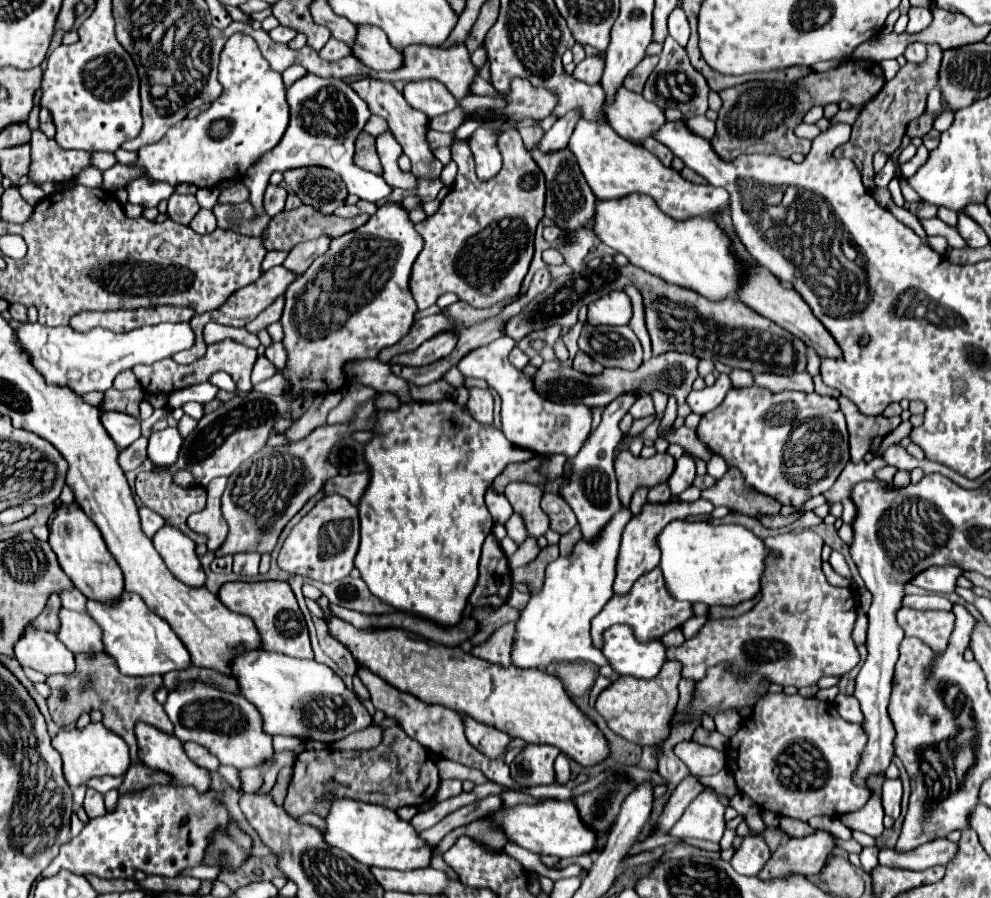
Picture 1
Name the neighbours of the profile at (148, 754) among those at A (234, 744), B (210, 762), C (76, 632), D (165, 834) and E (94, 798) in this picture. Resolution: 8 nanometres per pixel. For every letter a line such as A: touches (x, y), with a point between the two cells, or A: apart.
A: touches (178, 738)
B: touches (192, 760)
C: apart
D: touches (190, 786)
E: apart

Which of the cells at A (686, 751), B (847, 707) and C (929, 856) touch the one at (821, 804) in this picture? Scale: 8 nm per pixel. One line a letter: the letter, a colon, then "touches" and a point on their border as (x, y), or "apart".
A: touches (725, 759)
B: touches (843, 717)
C: apart

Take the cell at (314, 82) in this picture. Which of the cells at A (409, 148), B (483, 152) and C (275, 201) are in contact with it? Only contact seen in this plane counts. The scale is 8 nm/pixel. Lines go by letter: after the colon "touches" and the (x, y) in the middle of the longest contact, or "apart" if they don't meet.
A: touches (361, 98)
B: apart
C: touches (263, 199)

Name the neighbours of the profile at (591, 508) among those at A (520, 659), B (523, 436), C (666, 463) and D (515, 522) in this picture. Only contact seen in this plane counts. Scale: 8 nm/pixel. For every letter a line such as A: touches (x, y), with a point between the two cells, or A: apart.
A: touches (603, 526)
B: touches (581, 447)
C: touches (617, 483)
D: apart

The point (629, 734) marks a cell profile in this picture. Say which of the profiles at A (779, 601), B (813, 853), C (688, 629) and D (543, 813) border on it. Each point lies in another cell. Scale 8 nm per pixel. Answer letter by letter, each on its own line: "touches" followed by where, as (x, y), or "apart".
A: touches (679, 662)
B: apart
C: apart
D: apart

